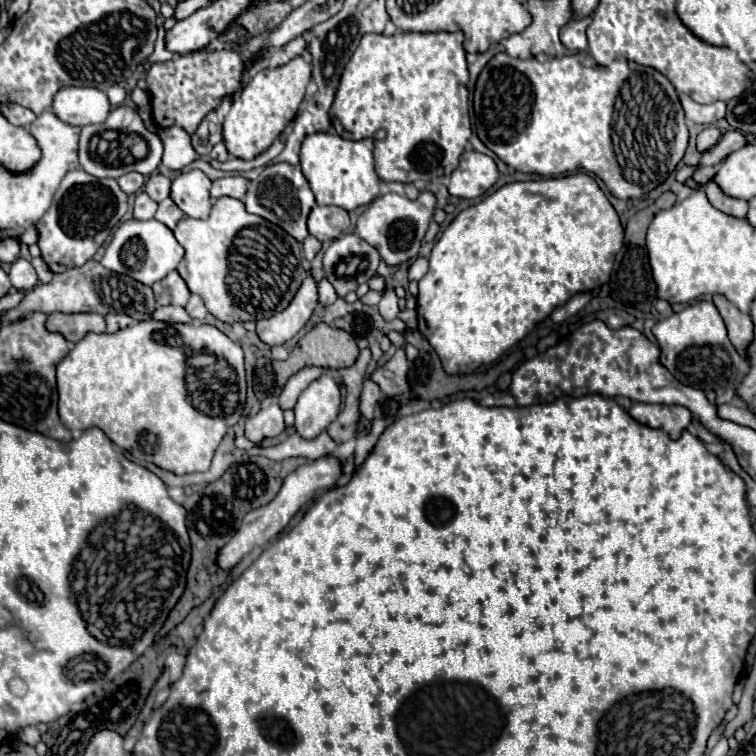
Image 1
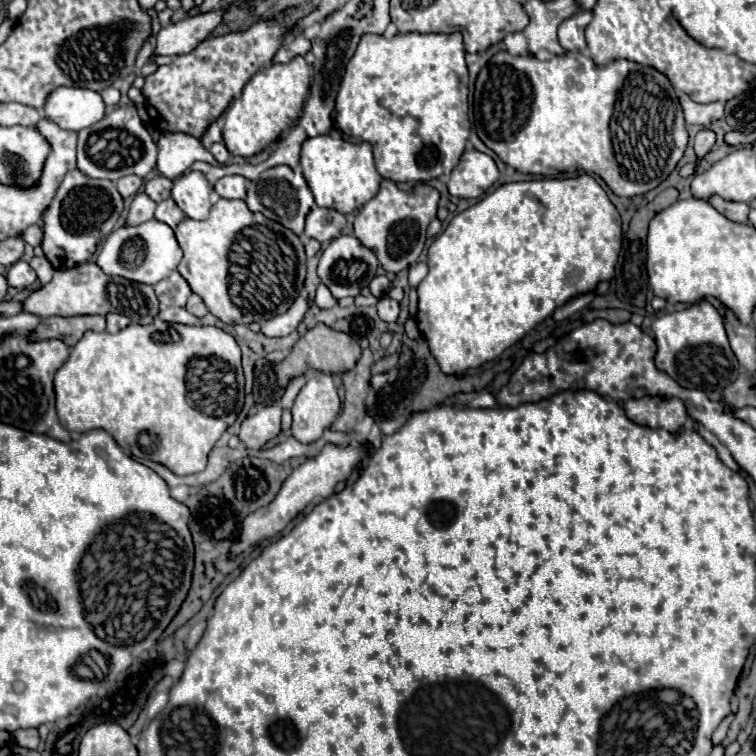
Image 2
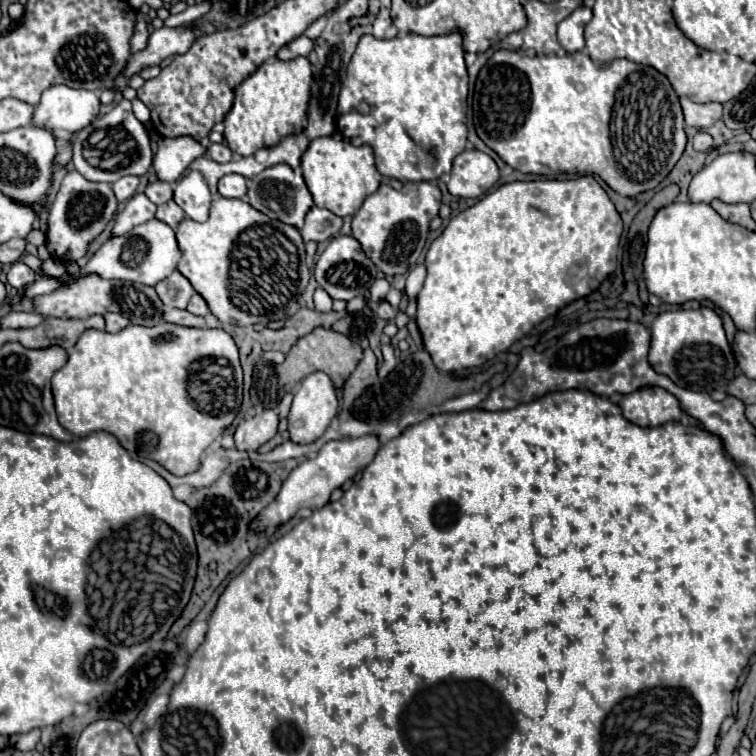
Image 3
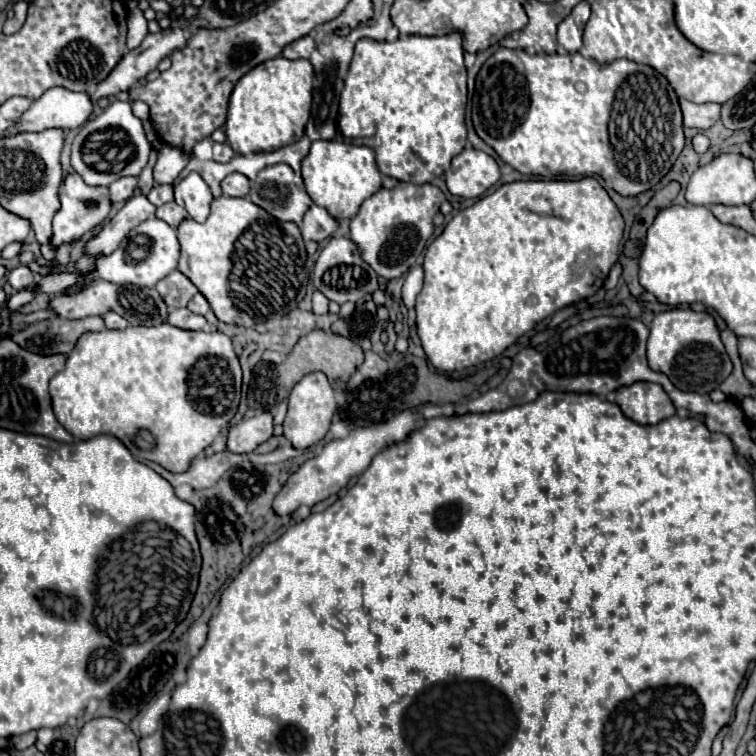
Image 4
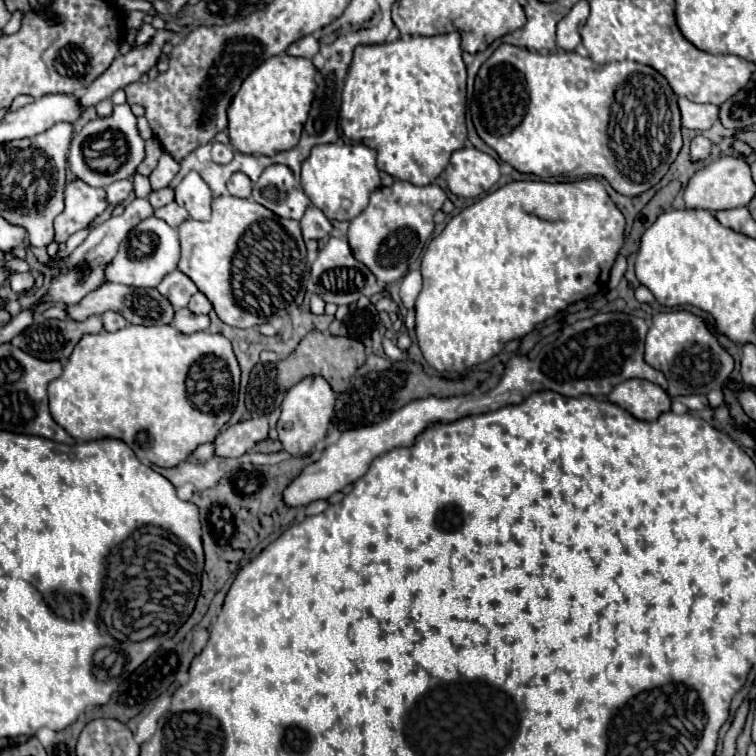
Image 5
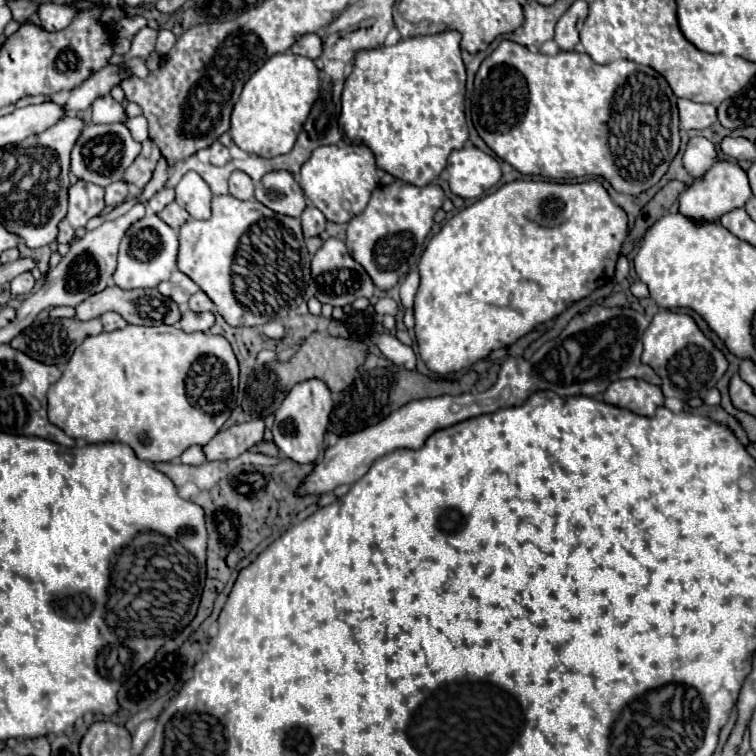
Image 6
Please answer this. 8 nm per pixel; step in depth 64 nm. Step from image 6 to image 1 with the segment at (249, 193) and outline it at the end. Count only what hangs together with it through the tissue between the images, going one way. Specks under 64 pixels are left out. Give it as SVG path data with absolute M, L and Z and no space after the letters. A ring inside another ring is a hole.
M226 176L220 180L212 182L210 196L220 198L220 196L232 196L232 198L242 198L246 194L246 178L242 176Z

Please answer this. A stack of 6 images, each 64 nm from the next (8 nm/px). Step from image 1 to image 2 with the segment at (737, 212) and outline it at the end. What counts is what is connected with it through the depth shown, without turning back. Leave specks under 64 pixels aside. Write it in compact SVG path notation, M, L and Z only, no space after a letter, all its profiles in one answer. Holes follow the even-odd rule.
M710 196L708 200L720 214L724 214L728 220L746 224L748 222L748 204L746 202L730 202L720 196Z

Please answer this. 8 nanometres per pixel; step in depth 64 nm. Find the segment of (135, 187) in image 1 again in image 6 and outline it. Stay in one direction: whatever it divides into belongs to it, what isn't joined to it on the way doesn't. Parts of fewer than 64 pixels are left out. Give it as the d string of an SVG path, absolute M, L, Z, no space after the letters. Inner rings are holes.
M120 180L120 182L112 182L110 186L106 186L104 202L106 202L108 206L118 206L118 204L122 204L122 202L126 200L128 192L130 192L128 182L124 182L124 180Z

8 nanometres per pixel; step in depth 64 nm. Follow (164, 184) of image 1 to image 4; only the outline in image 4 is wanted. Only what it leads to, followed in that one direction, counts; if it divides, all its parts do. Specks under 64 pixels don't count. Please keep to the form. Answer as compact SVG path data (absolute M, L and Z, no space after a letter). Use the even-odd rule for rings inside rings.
M158 184L158 186L154 186L154 188L148 192L148 200L150 200L154 206L162 206L162 204L174 200L172 186L170 186L170 184Z

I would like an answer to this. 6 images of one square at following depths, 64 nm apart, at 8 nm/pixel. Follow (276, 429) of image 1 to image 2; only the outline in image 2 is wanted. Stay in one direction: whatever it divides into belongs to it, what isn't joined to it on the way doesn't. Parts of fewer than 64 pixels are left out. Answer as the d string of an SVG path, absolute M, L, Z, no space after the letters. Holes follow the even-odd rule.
M270 404L242 422L240 440L244 442L246 448L260 450L268 440L280 434L280 420L282 408L278 404Z

